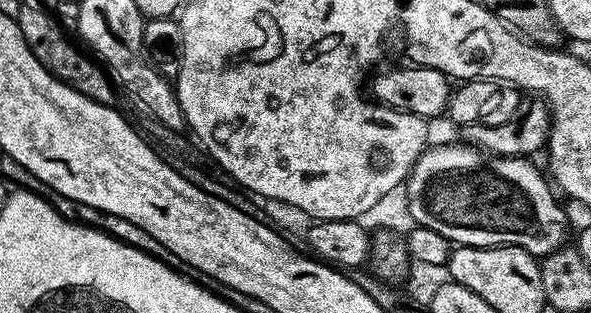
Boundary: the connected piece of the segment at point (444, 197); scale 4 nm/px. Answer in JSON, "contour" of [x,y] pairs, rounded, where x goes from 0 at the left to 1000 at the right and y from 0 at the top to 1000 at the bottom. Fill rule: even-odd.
{"contour":[[[772,450],[772,457],[750,457],[745,470],[736,470],[736,463],[724,466],[714,502],[702,518],[702,537],[695,543],[685,588],[690,617],[692,677],[697,681],[704,716],[719,732],[733,732],[733,744],[746,744],[746,757],[753,757],[761,780],[778,789],[882,789],[885,799],[893,802],[897,815],[917,821],[932,812],[936,802],[944,802],[948,789],[954,786],[958,764],[953,760],[959,751],[959,687],[953,677],[951,655],[939,639],[941,613],[936,607],[934,588],[927,581],[922,559],[922,575],[919,575],[917,553],[898,524],[900,511],[892,502],[868,495],[831,495],[827,508],[831,514],[829,534],[824,521],[810,521],[810,505],[814,505],[814,486],[809,470],[785,463],[777,450]]]}

